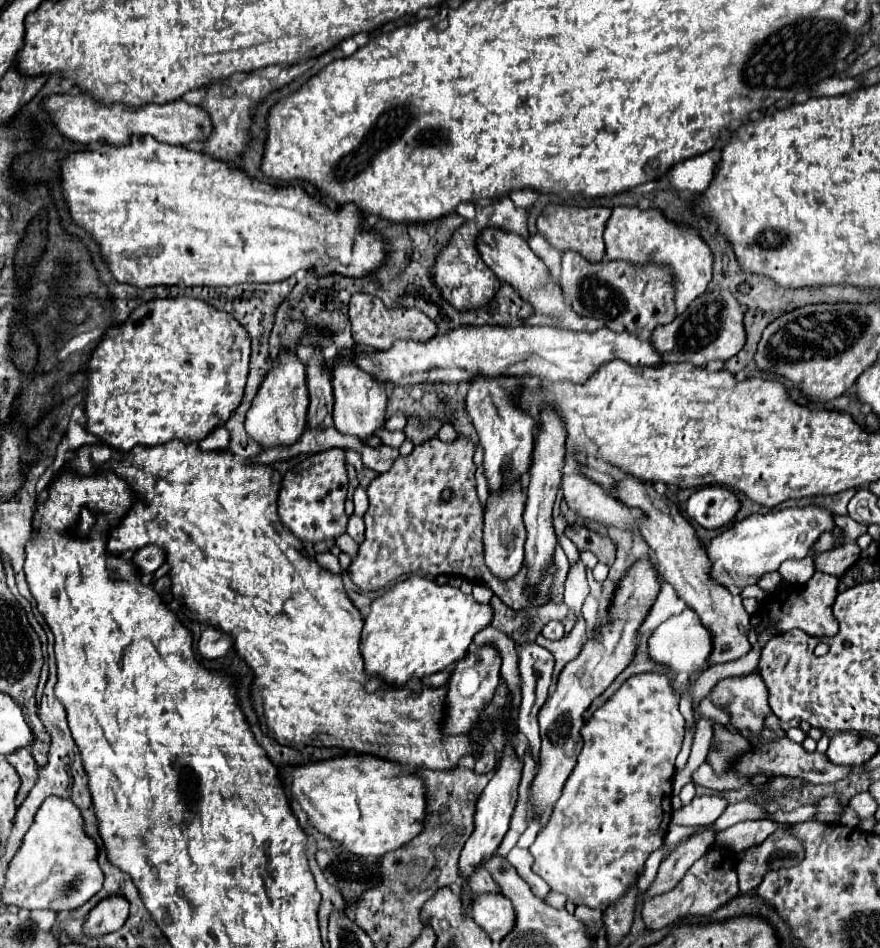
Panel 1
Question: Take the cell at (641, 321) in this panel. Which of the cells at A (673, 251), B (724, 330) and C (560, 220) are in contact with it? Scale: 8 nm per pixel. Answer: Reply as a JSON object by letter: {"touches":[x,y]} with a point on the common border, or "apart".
{"A":{"touches":[648,264]},"B":{"touches":[661,324]},"C":{"touches":[582,256]}}

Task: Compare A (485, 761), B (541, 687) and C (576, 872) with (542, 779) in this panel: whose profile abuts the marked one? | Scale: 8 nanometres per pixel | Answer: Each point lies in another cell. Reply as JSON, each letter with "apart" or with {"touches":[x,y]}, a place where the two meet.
{"A":"apart","B":{"touches":[538,721]},"C":{"touches":[575,763]}}

